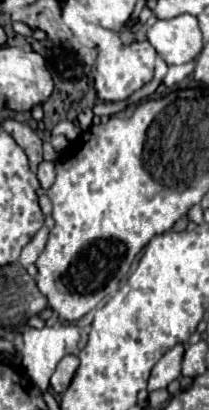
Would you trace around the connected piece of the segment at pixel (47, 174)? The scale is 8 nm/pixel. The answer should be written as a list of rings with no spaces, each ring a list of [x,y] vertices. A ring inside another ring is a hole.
[[[41,162],[35,174],[37,174],[37,180],[43,190],[51,188],[55,182],[55,162]]]

